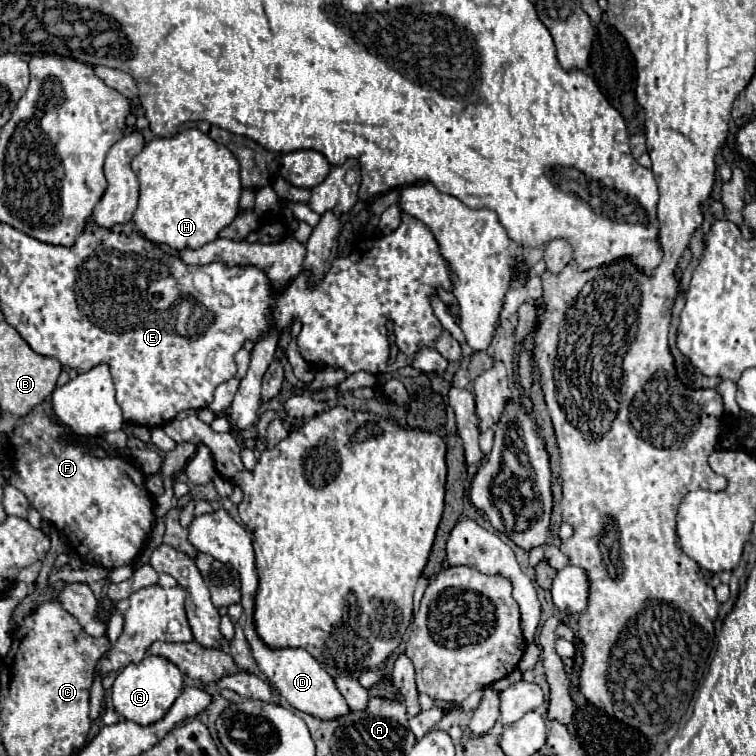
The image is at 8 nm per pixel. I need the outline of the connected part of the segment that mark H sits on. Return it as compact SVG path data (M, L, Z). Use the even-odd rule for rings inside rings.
M197 128L181 130L171 138L153 138L131 162L139 178L139 206L133 222L139 232L173 250L195 250L213 242L239 212L239 162L223 146Z

